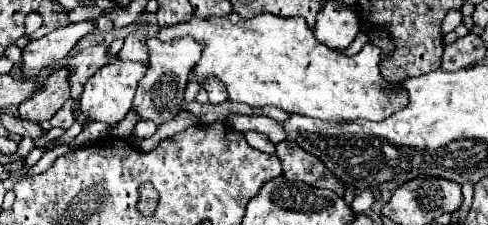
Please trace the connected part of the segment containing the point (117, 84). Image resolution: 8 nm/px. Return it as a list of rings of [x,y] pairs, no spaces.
[[[116,61],[116,63],[110,63],[110,65],[104,65],[102,69],[98,69],[90,79],[88,83],[84,85],[84,91],[82,91],[82,113],[90,119],[90,121],[102,121],[102,123],[108,123],[108,125],[116,125],[120,123],[126,113],[130,111],[132,107],[132,99],[134,99],[134,93],[136,93],[136,85],[138,81],[142,79],[142,75],[146,73],[146,63],[134,63],[134,61]]]

